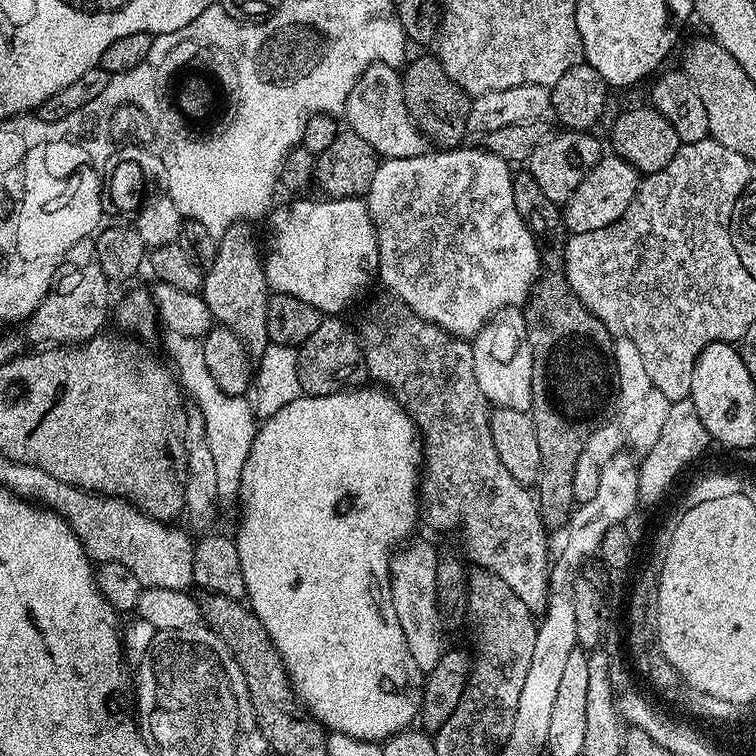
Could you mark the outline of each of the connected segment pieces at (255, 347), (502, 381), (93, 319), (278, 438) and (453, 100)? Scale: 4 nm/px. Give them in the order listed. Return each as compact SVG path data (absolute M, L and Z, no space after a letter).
M241 222L227 228L219 237L217 257L214 264L204 272L202 295L210 310L213 321L221 328L228 328L244 344L249 356L259 358L268 349L270 343L266 330L266 310L270 289L264 276L262 248L256 245L253 225Z
M519 307L503 308L494 314L482 326L482 330L471 341L472 357L474 358L474 378L478 378L478 390L482 390L484 399L489 405L498 408L509 408L519 412L531 413L532 410L532 355L526 334L524 313Z
M65 263L52 281L52 291L44 293L44 301L26 321L28 336L36 343L33 345L71 346L83 344L91 336L101 335L105 331L104 323L110 320L108 287L108 275L100 264Z
M361 386L347 392L329 396L301 395L294 402L282 406L273 416L257 427L254 446L246 457L240 483L240 525L234 532L238 559L245 578L246 600L252 612L266 626L266 634L274 642L278 654L292 680L292 686L305 708L332 732L341 732L350 738L383 742L394 734L405 731L408 724L420 715L423 700L425 673L414 666L406 646L406 634L392 613L392 581L388 575L388 561L394 549L413 535L412 527L418 524L418 481L422 471L422 441L416 423L392 393L380 386Z
M435 55L420 56L412 65L403 69L406 110L416 123L416 128L437 149L459 148L465 143L464 136L469 135L468 115L472 100L467 92L462 91L456 83L442 70Z

